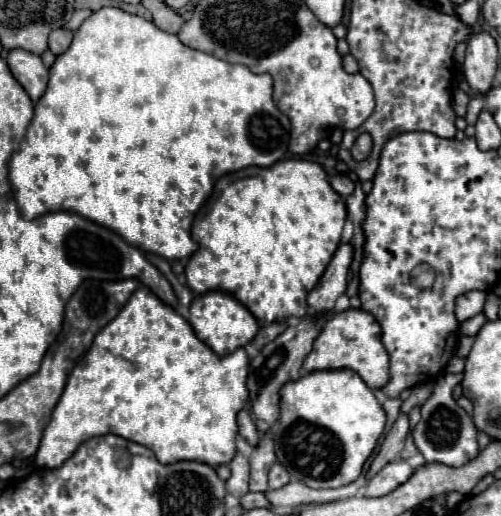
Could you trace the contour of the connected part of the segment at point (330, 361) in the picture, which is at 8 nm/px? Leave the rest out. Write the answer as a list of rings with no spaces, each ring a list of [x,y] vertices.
[[[347,309],[343,313],[331,315],[313,343],[311,353],[303,363],[303,373],[309,371],[333,371],[351,369],[355,371],[371,389],[381,389],[389,381],[389,353],[381,343],[381,325],[377,319],[363,309]]]

